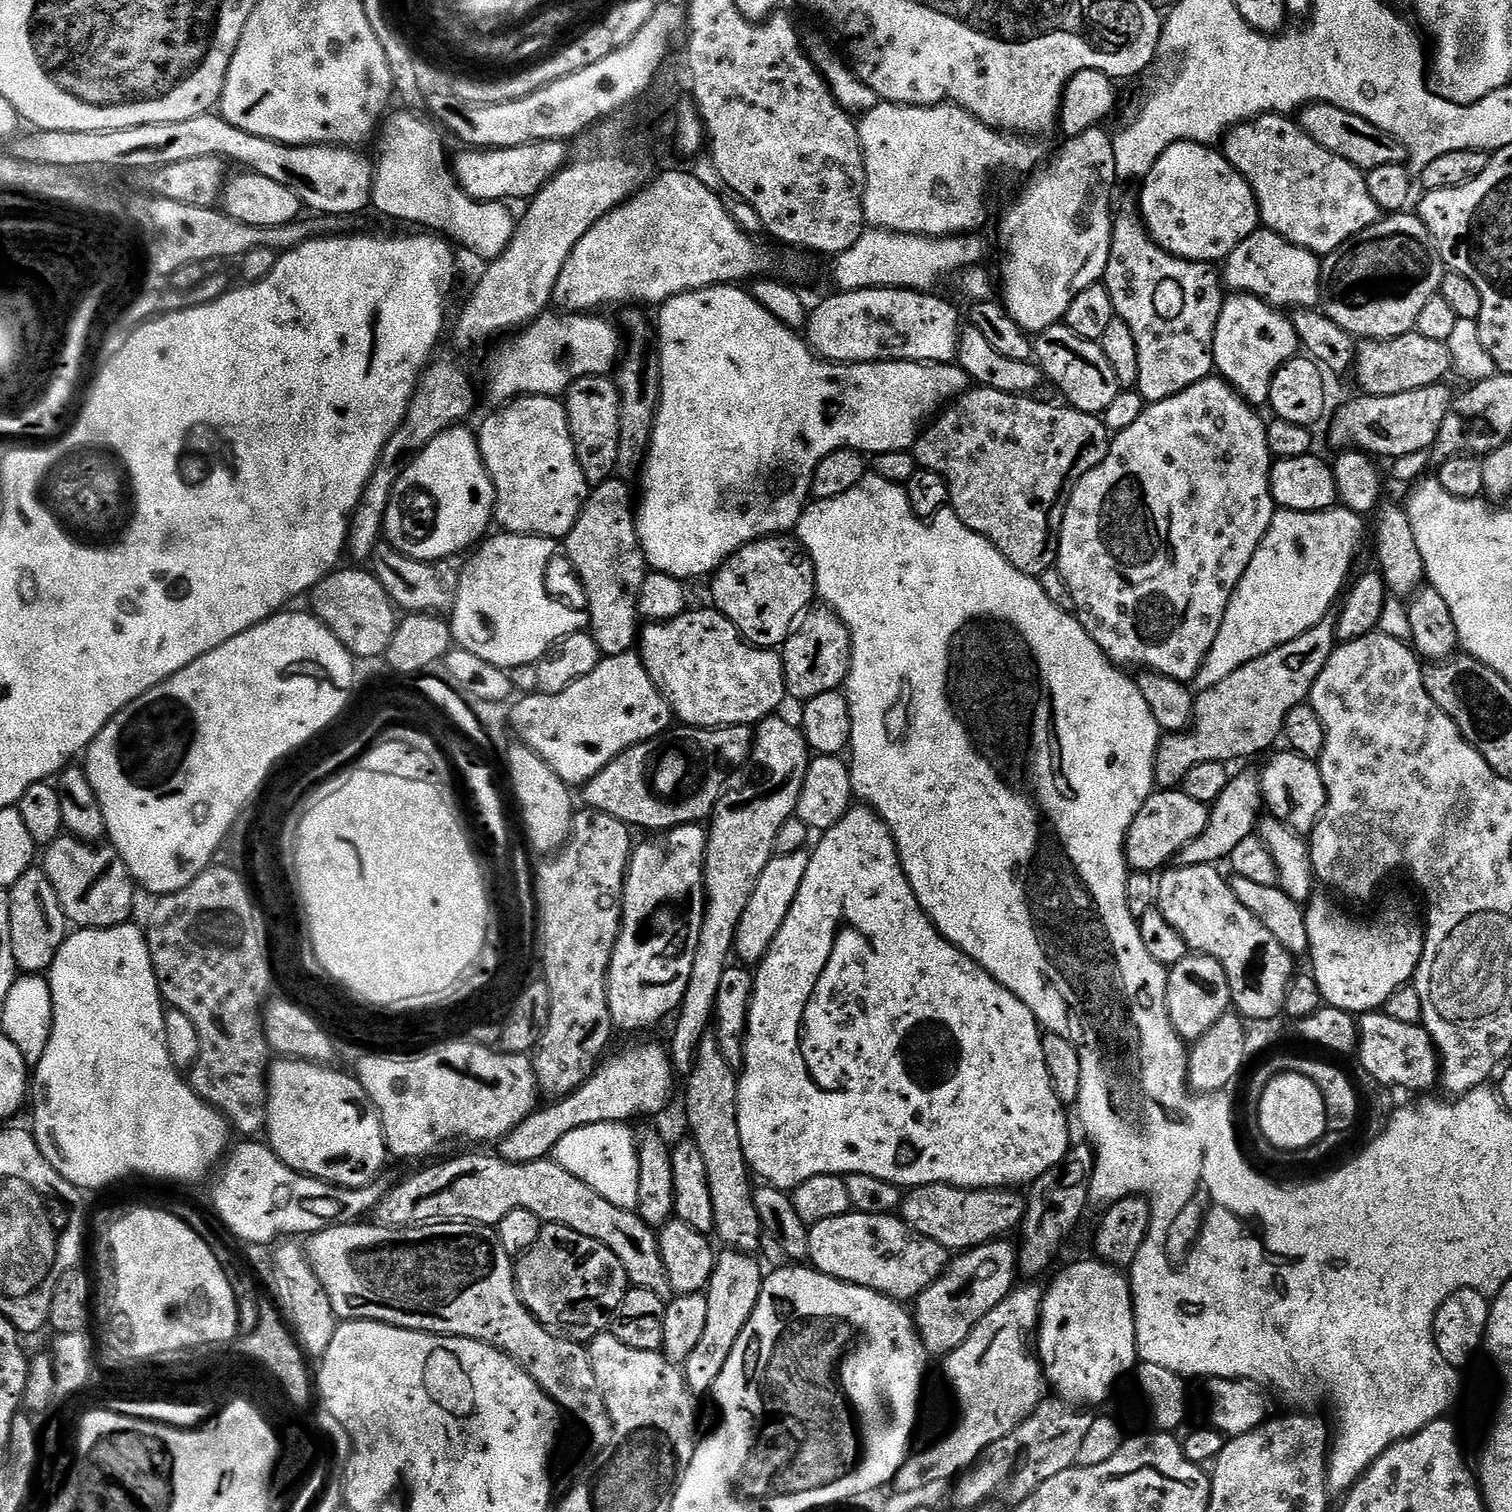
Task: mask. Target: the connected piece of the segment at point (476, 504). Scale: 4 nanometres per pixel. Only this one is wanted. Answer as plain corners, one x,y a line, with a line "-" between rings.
457,426
440,432
438,438
434,438
434,442
430,442
430,446
426,446
426,450
422,450
422,454
412,460
411,466
400,475
390,494
383,535
391,547
404,556
409,556
411,560
441,562
440,560
447,556
456,556
464,551
467,553
485,539
489,531
488,523
493,523
496,491
482,462
476,436
468,433
466,429
467,427

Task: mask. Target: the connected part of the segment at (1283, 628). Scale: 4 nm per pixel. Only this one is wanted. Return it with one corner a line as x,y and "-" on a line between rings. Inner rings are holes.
1343,506
1312,513
1276,511
1258,550
1254,550
1254,558
1250,558
1250,566
1246,566
1246,574
1242,574
1236,593
1226,606
1218,638
1214,638
1214,646
1210,646
1210,654
1198,670
1194,681
1197,693
1218,686
1218,682
1230,678
1230,674
1246,666
1246,662
1254,662
1254,658
1262,658
1262,654
1270,654
1270,650
1306,634
1306,630
1322,622
1333,611
1345,591
1344,579
1356,560
1356,551
1364,536
1364,520
1361,513
1351,512

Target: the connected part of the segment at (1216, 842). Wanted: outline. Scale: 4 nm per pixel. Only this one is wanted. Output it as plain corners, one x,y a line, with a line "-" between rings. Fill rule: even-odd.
1255,771
1253,773
1240,772
1237,776
1235,773
1229,779
1226,790
1222,790
1216,803
1211,805
1206,830
1190,846
1182,849
1178,857
1179,863
1189,868
1203,864
1216,866
1221,863
1219,860
1227,861
1232,855
1234,846
1238,846
1242,838
1253,835
1257,831
1263,808
1264,795
1260,793
1259,775

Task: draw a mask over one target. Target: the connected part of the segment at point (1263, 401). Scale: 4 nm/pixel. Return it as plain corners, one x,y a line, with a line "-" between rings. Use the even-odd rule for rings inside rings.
1232,294
1225,299
1212,343
1212,363
1219,379
1225,380
1249,404
1267,405
1270,382
1274,378
1274,374
1287,360
1295,360
1300,351
1300,339
1296,337
1291,319
1283,311
1273,308
1270,304
1265,304
1257,296

